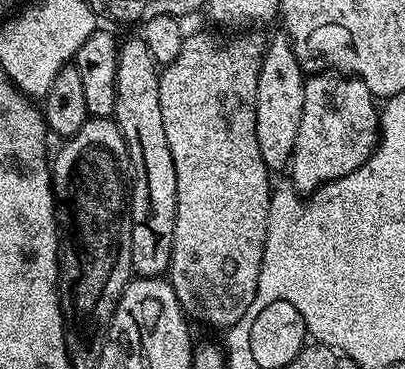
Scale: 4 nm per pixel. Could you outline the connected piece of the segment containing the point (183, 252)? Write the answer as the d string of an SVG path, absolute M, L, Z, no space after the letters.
M186 36L181 42L181 51L168 66L169 69L160 74L159 107L163 111L163 132L167 135L167 143L171 147L171 159L175 159L175 187L177 188L177 210L175 211L175 235L173 236L173 250L167 270L168 280L171 282L175 295L181 301L181 308L186 318L198 321L201 325L210 325L213 329L226 331L239 323L243 313L250 306L252 297L256 293L256 281L262 271L265 236L268 231L268 211L271 194L269 177L271 171L263 163L263 155L259 155L259 139L255 135L255 107L257 106L257 70L259 68L258 50L250 51L249 56L241 56L236 48L223 47L217 43L207 42L197 45L192 36Z

